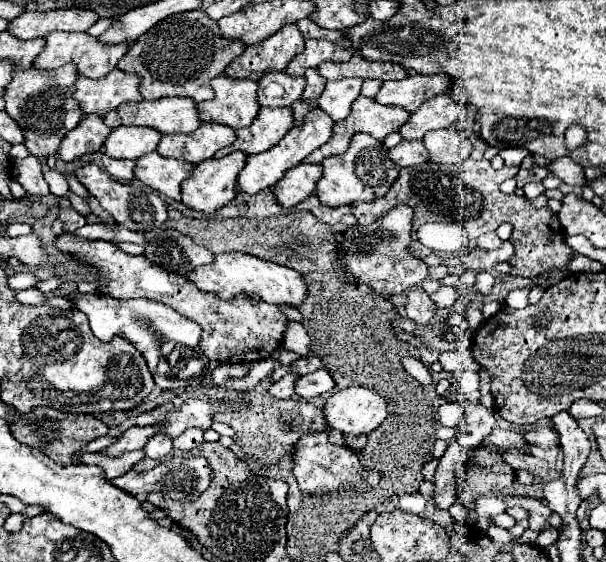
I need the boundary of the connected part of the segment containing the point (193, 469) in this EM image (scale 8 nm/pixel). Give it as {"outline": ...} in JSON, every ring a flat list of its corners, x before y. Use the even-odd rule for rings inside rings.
{"outline":[[172,457,170,461,164,461,160,465,156,465,150,471,144,473,136,473,136,471,128,471,116,479,112,479,112,483,124,491,128,491,130,495,138,495,138,493,150,493,150,491,158,491,170,499,190,499,194,501,202,491,208,489,210,485,210,465,206,459,200,457,192,457,192,459,178,459]]}

